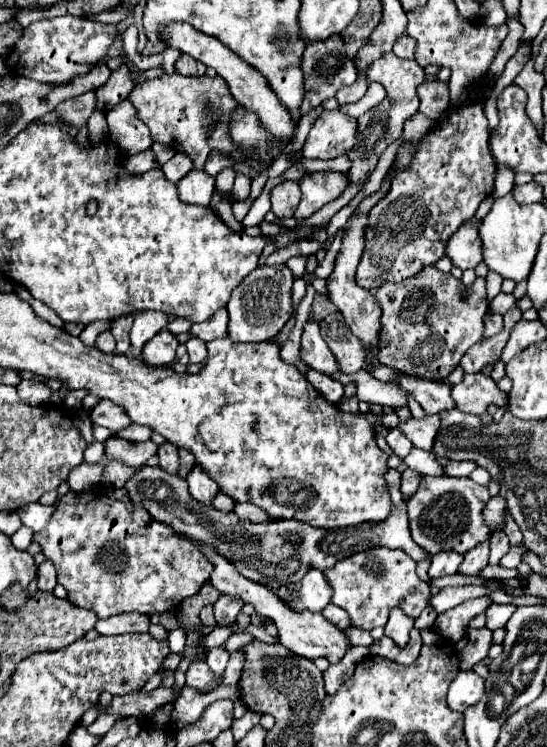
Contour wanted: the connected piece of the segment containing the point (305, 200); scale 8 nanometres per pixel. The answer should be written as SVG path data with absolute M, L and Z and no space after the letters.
M318 171L304 175L299 181L302 198L294 217L305 219L316 213L326 203L334 201L348 187L348 173Z

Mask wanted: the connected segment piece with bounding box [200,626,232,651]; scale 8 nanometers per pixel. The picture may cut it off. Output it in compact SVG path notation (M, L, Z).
M217 626L210 635L206 635L204 639L202 639L202 643L200 643L200 647L202 649L206 649L206 651L210 651L210 649L214 649L214 647L220 647L228 637L230 637L230 627L229 626Z

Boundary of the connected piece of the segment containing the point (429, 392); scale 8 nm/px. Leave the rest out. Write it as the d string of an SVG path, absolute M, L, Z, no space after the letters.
M398 375L394 379L396 385L406 393L406 397L414 397L426 413L440 413L440 411L450 411L456 407L450 391L452 385L448 383L432 383L424 381L418 377L408 377L408 375Z

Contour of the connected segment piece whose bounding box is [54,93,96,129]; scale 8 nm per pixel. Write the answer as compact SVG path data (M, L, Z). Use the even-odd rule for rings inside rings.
M86 93L86 95L80 95L76 99L70 99L64 103L66 109L60 109L60 105L54 109L56 115L60 119L64 119L66 123L74 125L76 129L80 129L82 125L86 125L88 117L92 115L94 107L96 107L96 95L94 93Z

